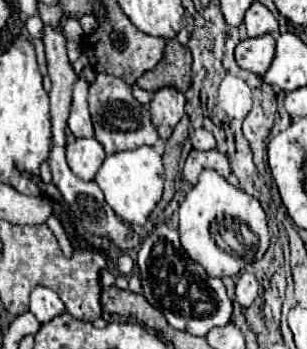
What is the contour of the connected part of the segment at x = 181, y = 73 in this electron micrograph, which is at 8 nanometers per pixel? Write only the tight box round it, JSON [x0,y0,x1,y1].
[136,39,192,93]

